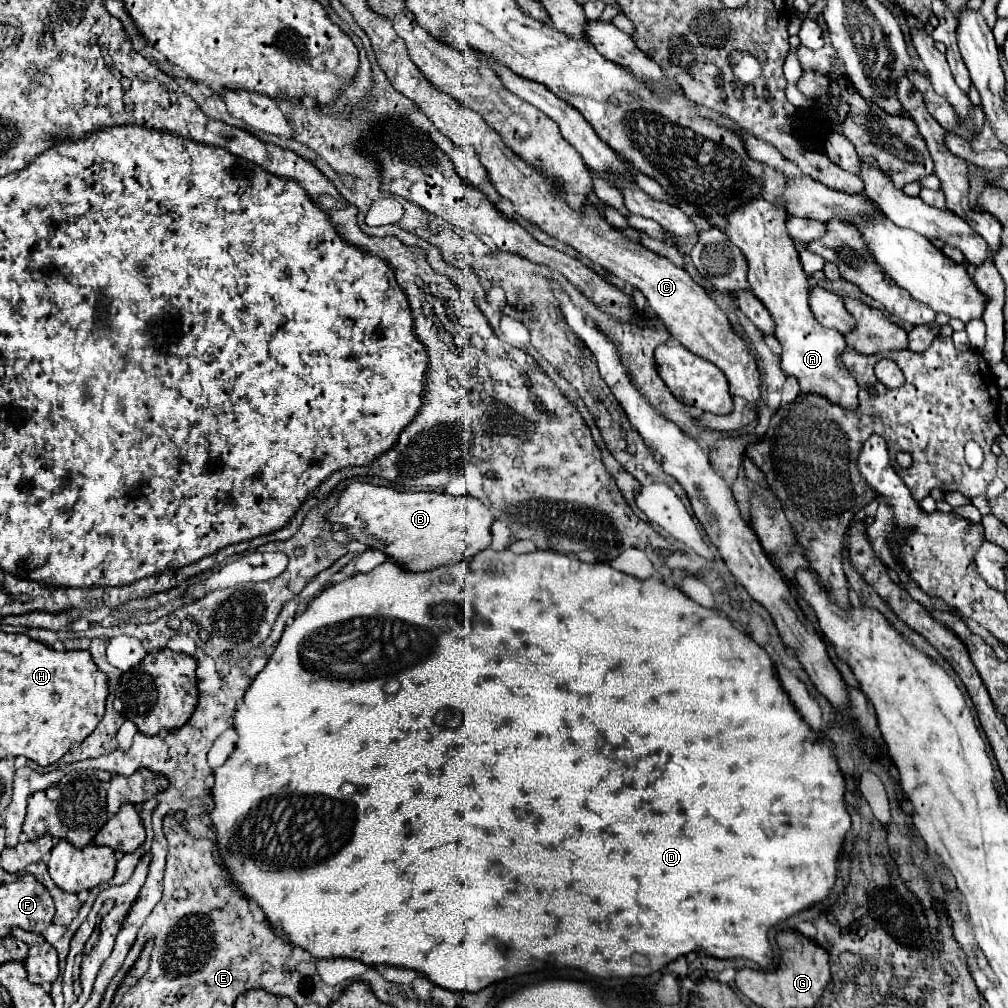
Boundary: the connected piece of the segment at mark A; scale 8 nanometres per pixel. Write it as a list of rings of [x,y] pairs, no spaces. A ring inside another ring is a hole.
[[[755,198],[749,204],[745,204],[743,208],[737,208],[731,216],[727,216],[727,226],[725,232],[729,236],[729,240],[743,250],[743,254],[747,256],[747,264],[749,264],[749,284],[751,290],[755,292],[755,296],[767,306],[773,322],[775,322],[775,338],[779,340],[783,352],[781,352],[781,368],[787,376],[793,376],[799,386],[801,386],[801,394],[817,394],[823,396],[827,400],[831,400],[833,404],[837,404],[843,410],[855,410],[857,408],[857,392],[859,386],[855,382],[855,378],[849,374],[849,370],[845,368],[841,356],[847,348],[843,334],[829,330],[825,326],[821,326],[807,304],[807,294],[809,294],[809,280],[807,274],[803,272],[803,266],[799,262],[799,254],[793,246],[793,240],[787,236],[785,230],[785,220],[787,220],[787,212],[785,208],[777,206],[777,204],[769,204],[763,198]]]

